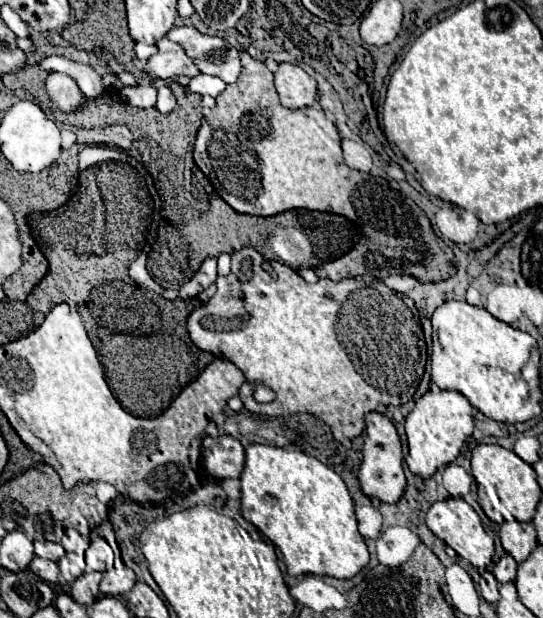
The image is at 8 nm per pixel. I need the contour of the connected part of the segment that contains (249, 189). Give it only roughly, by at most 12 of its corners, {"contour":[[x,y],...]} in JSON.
{"contour":[[240,53],[194,161],[238,213],[362,229],[332,281],[442,281],[456,257],[402,191],[350,169],[318,107]]}

